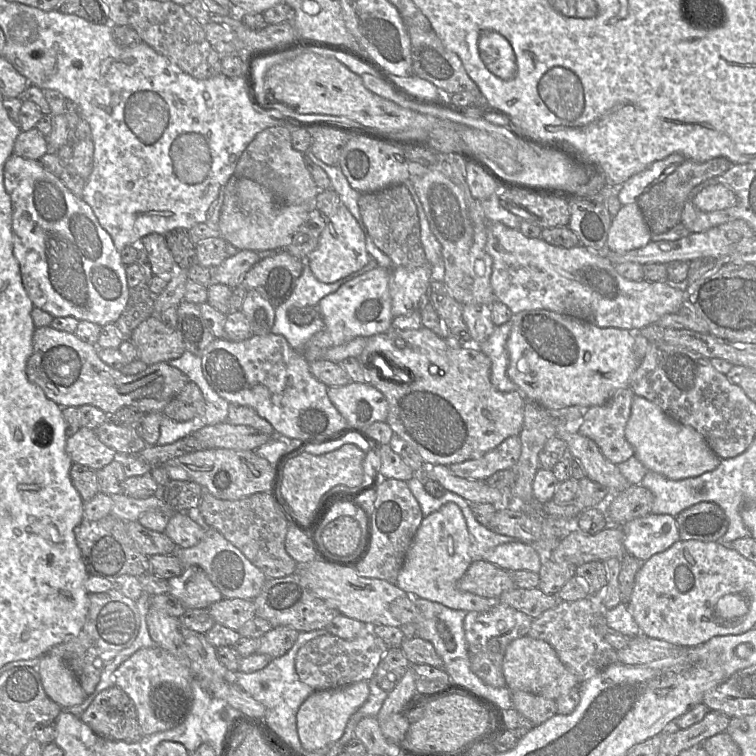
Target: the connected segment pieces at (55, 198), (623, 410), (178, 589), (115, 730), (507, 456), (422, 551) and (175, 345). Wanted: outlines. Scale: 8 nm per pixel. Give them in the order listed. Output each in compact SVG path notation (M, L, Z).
M12 154L3 170L3 181L12 204L12 248L23 286L33 303L53 317L74 317L104 326L115 323L129 299L126 266L110 234L100 225L92 208L74 195L36 160Z
M627 386L604 404L590 407L577 431L594 441L603 456L615 465L635 455L625 437L633 397L632 389Z
M199 566L185 567L182 574L167 579L168 593L176 597L185 609L208 608L223 598L219 589L212 583L206 572Z
M115 685L101 691L80 719L106 740L138 743L144 736L133 701Z
M518 435L511 436L481 458L452 464L448 468L458 477L485 481L497 471L514 467L520 455L520 438Z
M449 502L439 510L423 517L414 538L408 548L403 566L398 574L396 586L411 597L420 597L440 603L451 609L470 611L488 611L495 605L498 599L487 599L458 588L458 582L463 577L472 558L469 554L470 536L465 517L455 503Z
M157 315L141 322L129 340L138 351L138 359L147 366L177 359L186 351L176 328L165 325Z

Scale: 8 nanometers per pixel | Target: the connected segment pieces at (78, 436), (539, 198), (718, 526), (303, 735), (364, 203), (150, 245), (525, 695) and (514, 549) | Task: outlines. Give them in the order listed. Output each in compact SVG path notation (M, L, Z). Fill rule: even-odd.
M80 427L79 430L66 439L66 452L75 464L100 470L118 458L118 453L103 444L95 431Z
M499 187L496 193L502 205L523 220L544 228L567 226L570 220L569 199Z
M701 502L675 516L680 540L718 542L728 530L725 512L713 502Z
M367 680L346 686L314 691L301 704L296 715L297 732L302 747L308 751L327 751L344 733L348 720L360 708L369 696Z
M405 184L391 185L376 192L361 193L358 207L373 243L390 258L393 268L416 268L427 264L421 244L417 207Z
M147 234L140 240L139 247L146 251L155 276L168 276L176 269L173 256L163 235Z
M512 690L513 708L537 726L557 714L556 701L521 690Z
M510 542L496 546L485 555L485 561L507 571L526 570L539 573L541 563L532 545Z

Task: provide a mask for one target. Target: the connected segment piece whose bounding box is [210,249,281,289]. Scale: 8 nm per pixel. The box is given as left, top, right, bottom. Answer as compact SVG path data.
M281 249L264 251L239 250L226 258L220 265L211 268L213 282L235 288L241 284L245 274L260 260L275 254Z

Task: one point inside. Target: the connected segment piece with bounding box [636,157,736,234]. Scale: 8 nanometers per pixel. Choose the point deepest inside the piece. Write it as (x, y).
(662, 205)

